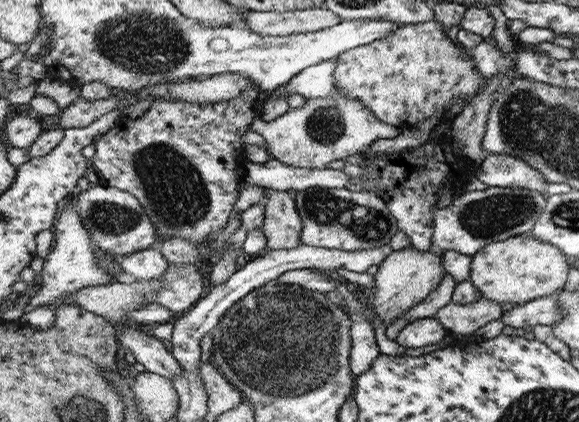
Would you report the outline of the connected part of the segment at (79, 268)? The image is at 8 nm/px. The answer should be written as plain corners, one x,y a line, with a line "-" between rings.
75,199
71,200
72,205
62,211
54,229
57,236
55,249
44,259
42,290
34,301
37,307
54,308
59,306
64,298
74,293
91,287
108,286
108,283
116,282
114,277
98,264
99,259
94,254
94,246
92,246
92,235
77,210

